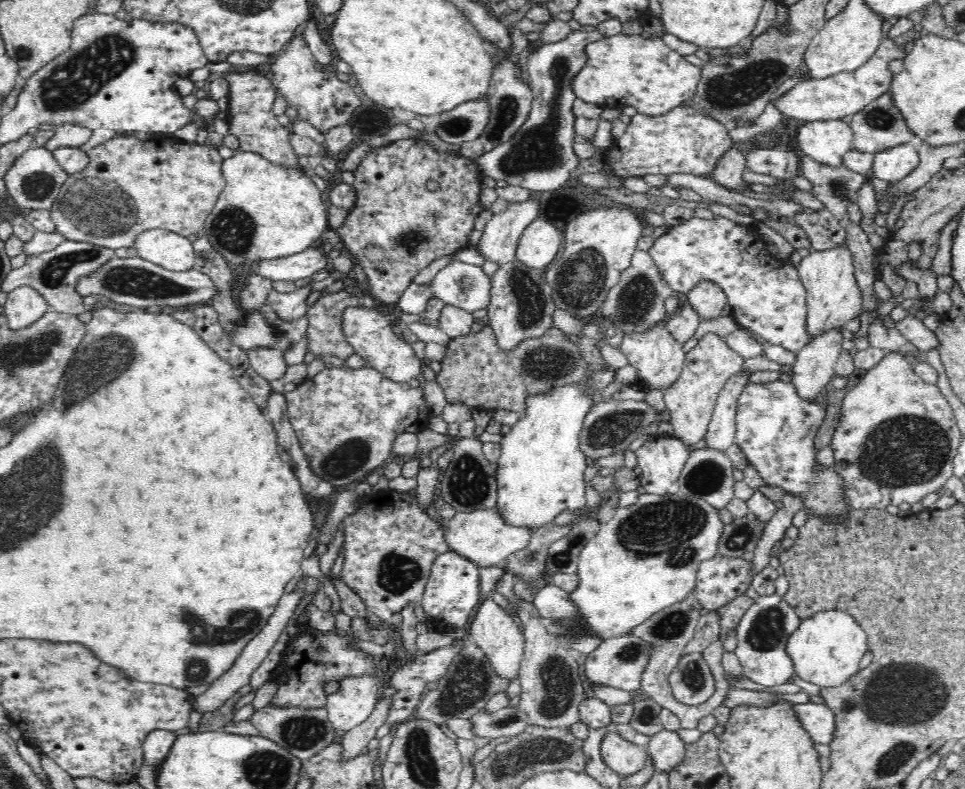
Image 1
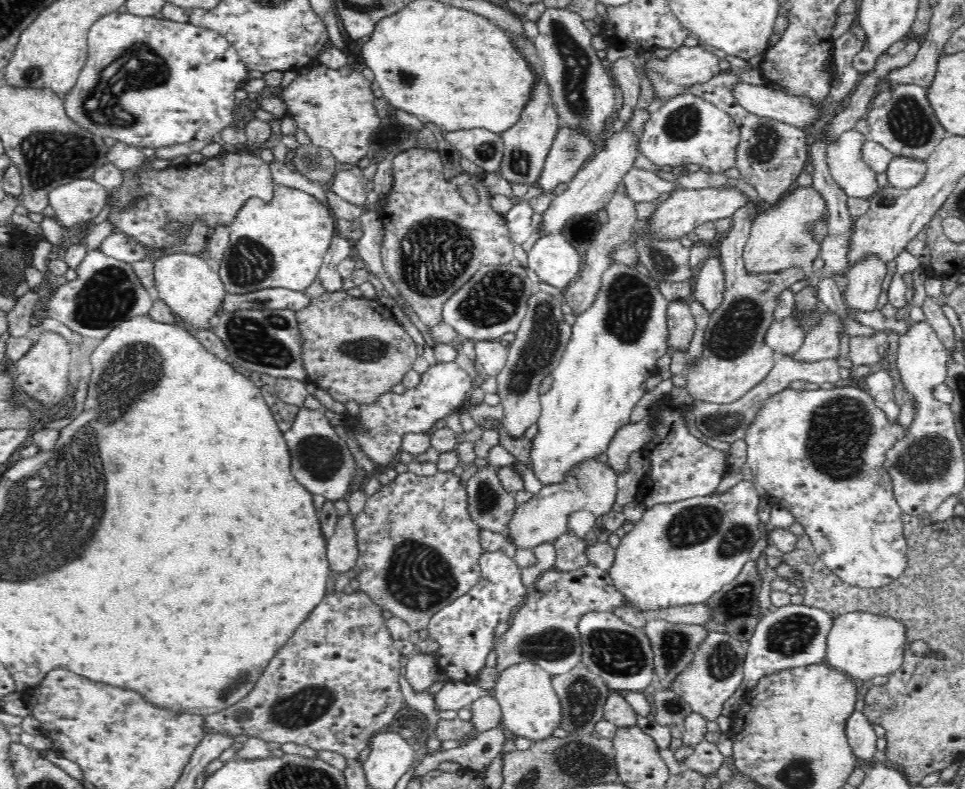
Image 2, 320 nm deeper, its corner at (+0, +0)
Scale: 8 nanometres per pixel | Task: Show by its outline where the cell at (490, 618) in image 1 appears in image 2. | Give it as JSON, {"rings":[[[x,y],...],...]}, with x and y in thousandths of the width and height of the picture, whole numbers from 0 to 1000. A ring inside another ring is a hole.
{"rings":[[[548,838],[538,839],[537,842],[528,842],[526,847],[520,848],[514,862],[512,862],[512,877],[510,883],[519,895],[519,920],[524,924],[530,934],[543,934],[549,940],[565,937],[573,932],[573,926],[580,920],[580,888],[576,883],[576,877],[570,866],[570,856],[566,853],[558,842]]]}

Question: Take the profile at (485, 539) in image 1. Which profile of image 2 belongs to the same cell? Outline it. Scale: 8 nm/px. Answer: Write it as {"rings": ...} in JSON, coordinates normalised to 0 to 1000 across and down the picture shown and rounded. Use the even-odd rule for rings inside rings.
{"rings":[[[610,584],[599,589],[582,613],[565,615],[558,626],[549,634],[535,639],[523,664],[518,673],[522,682],[522,689],[531,689],[537,697],[551,697],[560,689],[573,687],[584,676],[589,676],[588,662],[591,651],[598,646],[609,646],[618,655],[624,650],[632,649],[633,639],[638,636],[639,601],[632,591],[620,584]]]}

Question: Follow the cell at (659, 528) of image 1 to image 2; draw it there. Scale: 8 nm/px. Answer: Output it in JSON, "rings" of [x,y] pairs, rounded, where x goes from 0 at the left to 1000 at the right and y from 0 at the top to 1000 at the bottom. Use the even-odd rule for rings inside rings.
{"rings":[[[767,608],[767,611],[763,611],[759,619],[754,619],[753,622],[745,624],[744,626],[736,625],[735,627],[713,630],[712,632],[696,635],[690,639],[674,640],[667,648],[662,660],[655,662],[655,672],[651,672],[651,674],[642,682],[640,692],[635,695],[635,708],[628,722],[630,734],[633,735],[633,743],[644,753],[644,758],[646,758],[652,768],[655,768],[655,771],[669,779],[677,778],[678,773],[732,764],[741,750],[744,750],[752,739],[761,734],[766,726],[771,711],[779,702],[783,687],[790,682],[790,677],[788,676],[788,658],[784,650],[788,631],[789,629],[785,627],[779,610]]]}

